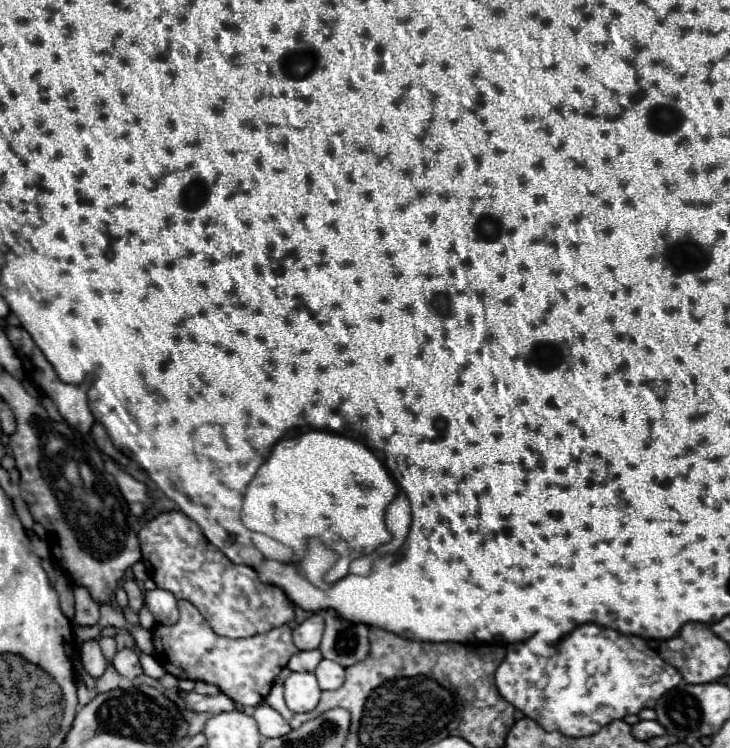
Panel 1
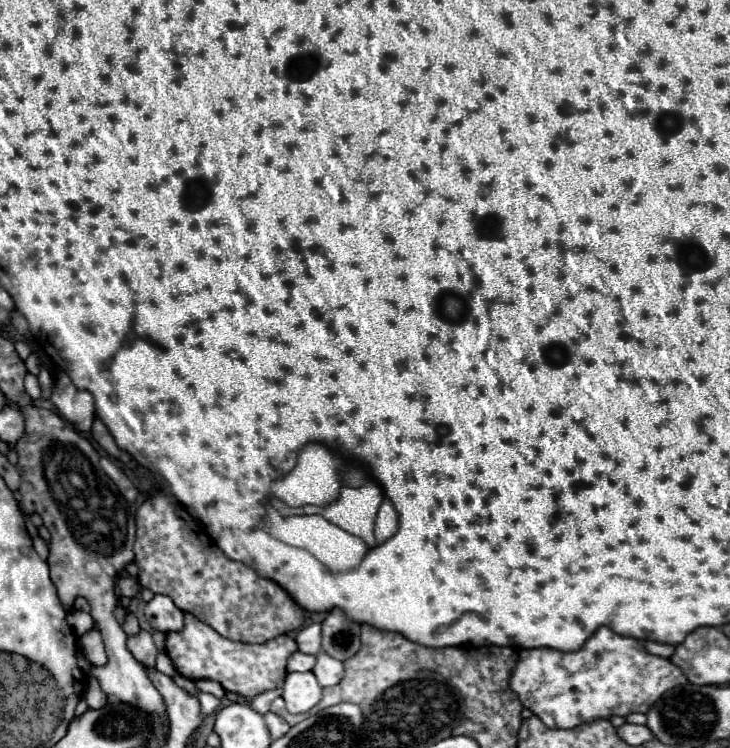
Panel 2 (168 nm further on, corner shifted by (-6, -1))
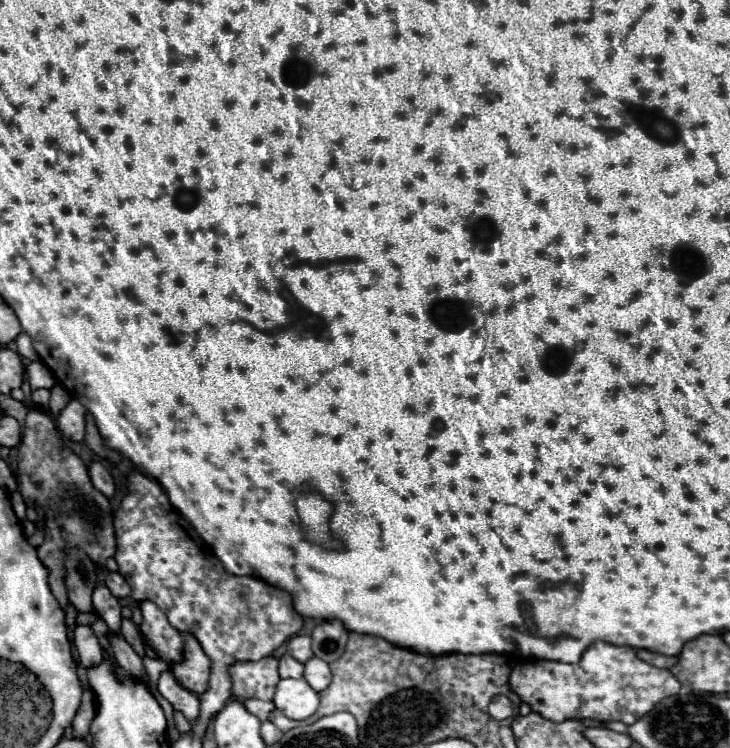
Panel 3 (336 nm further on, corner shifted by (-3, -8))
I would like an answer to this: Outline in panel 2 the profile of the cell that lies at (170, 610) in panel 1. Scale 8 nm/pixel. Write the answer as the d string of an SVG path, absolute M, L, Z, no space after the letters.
M155 595L145 607L145 617L153 629L163 633L183 629L183 611L167 595Z

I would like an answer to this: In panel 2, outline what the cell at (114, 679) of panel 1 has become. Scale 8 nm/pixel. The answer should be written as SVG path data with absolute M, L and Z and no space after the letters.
M95 677L89 679L89 687L85 691L85 699L87 699L87 703L89 703L91 709L101 709L109 701L107 695L99 689L99 681L95 681Z

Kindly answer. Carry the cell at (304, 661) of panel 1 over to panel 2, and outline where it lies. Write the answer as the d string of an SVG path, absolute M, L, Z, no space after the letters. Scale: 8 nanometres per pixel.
M293 653L287 661L287 671L311 671L315 667L317 657L315 655L307 655L307 653Z

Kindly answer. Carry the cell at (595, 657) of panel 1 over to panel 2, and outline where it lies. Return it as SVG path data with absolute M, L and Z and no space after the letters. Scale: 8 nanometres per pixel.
M599 627L587 643L571 653L539 647L523 649L511 673L511 689L523 707L531 709L549 729L575 729L583 721L609 719L613 715L647 713L667 691L685 685L687 677L669 659L645 651L643 641Z

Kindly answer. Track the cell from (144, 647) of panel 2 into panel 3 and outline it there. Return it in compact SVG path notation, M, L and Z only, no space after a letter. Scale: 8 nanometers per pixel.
M122 618L122 628L120 628L120 632L122 632L124 640L136 650L136 654L144 656L144 644L142 644L140 632L138 632L138 628L134 626L134 622L128 620L128 618Z

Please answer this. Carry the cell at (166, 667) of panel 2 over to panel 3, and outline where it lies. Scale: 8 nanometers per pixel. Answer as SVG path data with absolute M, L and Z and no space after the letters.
M170 670L160 674L158 692L174 706L174 710L182 712L192 724L200 718L200 700L186 688L182 688Z

